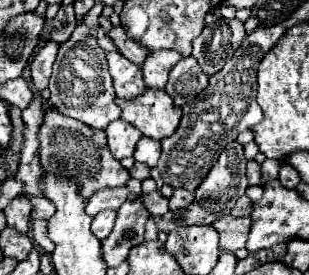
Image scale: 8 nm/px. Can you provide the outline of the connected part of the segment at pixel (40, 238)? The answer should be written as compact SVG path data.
M45 219L33 221L33 239L35 239L35 243L37 243L47 255L53 253L55 245L53 245L51 239L47 237L47 221L45 221Z

